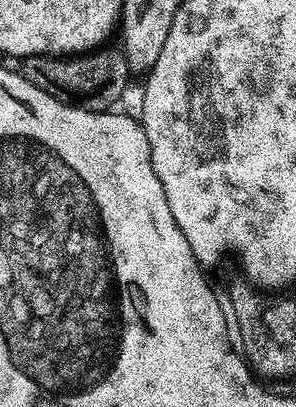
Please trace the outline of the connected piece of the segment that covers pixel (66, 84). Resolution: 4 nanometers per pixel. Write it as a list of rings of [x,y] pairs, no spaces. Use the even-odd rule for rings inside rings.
[[[103,44],[84,54],[34,54],[22,59],[21,73],[25,80],[29,80],[29,84],[41,88],[41,92],[49,92],[49,96],[57,100],[82,106],[85,110],[107,112],[120,101],[133,71],[122,49],[115,47],[114,50],[111,44]]]

